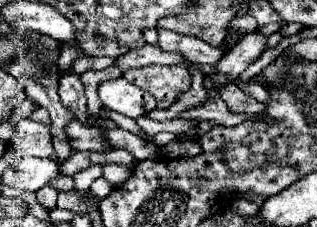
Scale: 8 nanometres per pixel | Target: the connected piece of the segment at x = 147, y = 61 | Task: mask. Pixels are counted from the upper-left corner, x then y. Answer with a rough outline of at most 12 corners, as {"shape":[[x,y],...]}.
{"shape":[[145,44],[113,66],[125,72],[151,64],[171,66],[183,62],[181,54],[163,52],[159,46]]}

